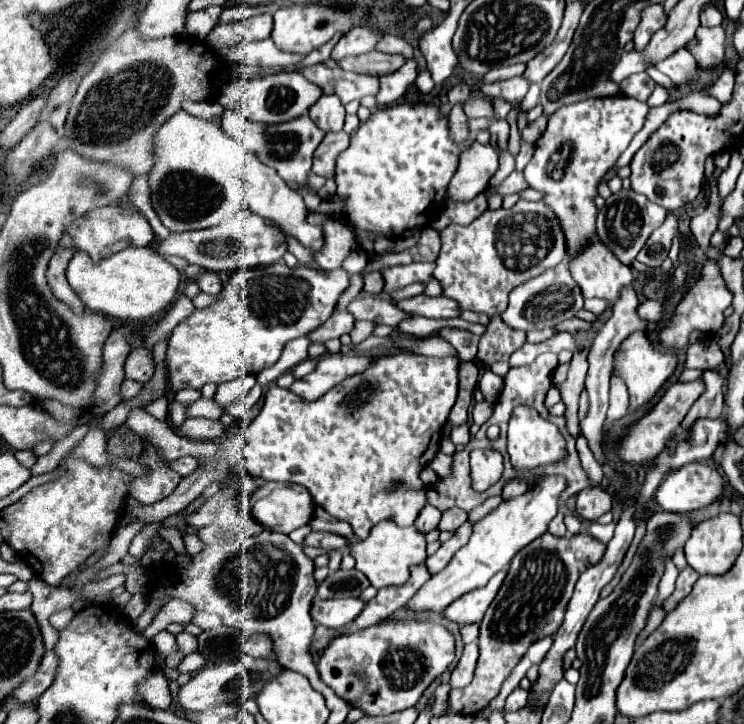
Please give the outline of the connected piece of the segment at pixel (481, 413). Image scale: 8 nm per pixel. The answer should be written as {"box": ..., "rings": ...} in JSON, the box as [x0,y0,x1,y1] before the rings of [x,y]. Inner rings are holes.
{"box":[472,403,492,425],"rings":[[[476,403],[474,405],[474,409],[472,409],[472,415],[474,415],[474,423],[476,425],[482,425],[482,423],[486,423],[488,419],[490,419],[490,415],[492,415],[492,405],[490,403]]]}

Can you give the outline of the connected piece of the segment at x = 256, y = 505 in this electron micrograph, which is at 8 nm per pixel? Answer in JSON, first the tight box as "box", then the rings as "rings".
{"box":[252,483,314,533],"rings":[[[262,483],[252,493],[252,515],[264,527],[274,531],[290,533],[308,521],[314,515],[314,499],[306,487],[296,483]]]}

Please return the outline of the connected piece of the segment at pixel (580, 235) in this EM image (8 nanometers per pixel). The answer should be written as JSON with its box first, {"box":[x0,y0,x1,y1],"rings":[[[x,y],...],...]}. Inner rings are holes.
{"box":[524,95,648,263],"rings":[[[626,95],[620,97],[590,97],[586,101],[574,103],[574,105],[564,105],[562,109],[558,109],[556,113],[552,113],[548,117],[548,127],[544,131],[544,135],[536,141],[536,151],[534,157],[530,159],[530,163],[524,169],[524,179],[528,183],[528,187],[544,193],[544,205],[550,207],[554,211],[554,215],[558,217],[560,225],[562,225],[562,233],[566,237],[566,263],[570,263],[572,259],[578,257],[578,253],[582,253],[582,249],[588,245],[588,241],[596,235],[596,203],[594,197],[598,195],[598,185],[602,181],[602,177],[616,165],[618,157],[626,151],[626,147],[630,145],[632,137],[642,129],[644,121],[646,121],[646,113],[648,113],[648,105],[636,99],[630,99]]]}

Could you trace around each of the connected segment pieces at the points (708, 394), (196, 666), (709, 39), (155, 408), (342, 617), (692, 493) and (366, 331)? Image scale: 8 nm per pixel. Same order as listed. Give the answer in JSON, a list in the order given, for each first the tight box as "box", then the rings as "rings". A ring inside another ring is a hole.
[{"box":[682,369,724,429],"rings":[[[704,369],[702,371],[702,377],[700,377],[706,385],[704,393],[696,399],[696,403],[690,407],[686,419],[682,421],[682,429],[690,429],[690,425],[698,419],[698,417],[712,417],[712,419],[718,419],[722,417],[722,411],[724,411],[724,391],[722,391],[722,385],[724,385],[724,377],[716,371],[716,369]]]},{"box":[178,651,205,673],"rings":[[[195,651],[183,659],[182,663],[178,666],[178,671],[180,673],[185,672],[195,672],[200,670],[205,665],[204,657],[198,652]]]},{"box":[688,27,726,69],"rings":[[[698,27],[698,35],[688,49],[696,55],[704,69],[712,69],[724,59],[724,43],[726,33],[722,27]]]},{"box":[144,395,168,419],"rings":[[[162,395],[162,397],[158,397],[158,399],[154,399],[152,403],[148,403],[146,407],[144,407],[144,411],[148,411],[152,417],[156,417],[156,419],[166,419],[166,413],[168,413],[168,399],[166,399],[166,395]]]},{"box":[312,597,364,629],"rings":[[[360,597],[356,599],[334,599],[334,601],[322,601],[316,599],[312,605],[312,617],[318,625],[340,629],[350,625],[364,609],[364,601]]]},{"box":[656,463,722,511],"rings":[[[690,463],[670,471],[656,489],[656,503],[664,511],[696,511],[722,495],[722,475],[716,467]]]},{"box":[350,321,376,345],"rings":[[[356,321],[354,329],[352,329],[352,333],[350,333],[352,343],[354,343],[354,345],[362,343],[366,337],[370,337],[370,335],[372,335],[374,327],[376,327],[376,323],[374,323],[374,321]]]}]

